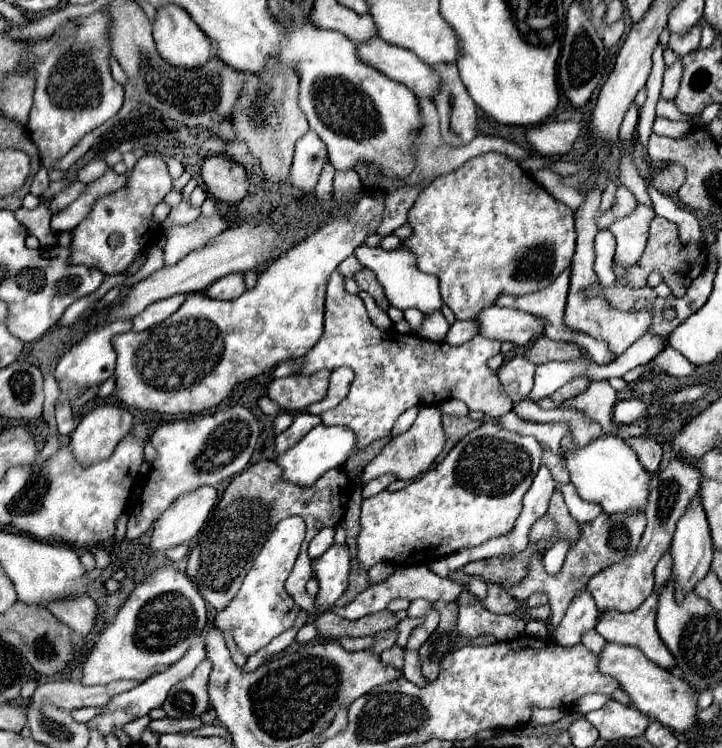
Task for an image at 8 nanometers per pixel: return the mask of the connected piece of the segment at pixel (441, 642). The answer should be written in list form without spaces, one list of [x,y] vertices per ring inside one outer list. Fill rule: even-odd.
[[[437,602],[433,608],[441,612],[441,622],[435,628],[435,632],[429,636],[429,640],[419,648],[421,672],[429,682],[433,682],[439,676],[439,662],[445,654],[459,650],[467,644],[491,644],[491,636],[489,638],[487,636],[483,636],[483,638],[463,638],[455,630],[457,612],[459,612],[455,602]]]

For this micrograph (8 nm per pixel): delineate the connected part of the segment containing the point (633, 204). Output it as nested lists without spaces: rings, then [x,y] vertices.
[[[617,184],[617,198],[615,198],[615,204],[611,206],[609,212],[605,214],[613,214],[613,216],[627,216],[631,212],[635,212],[637,208],[637,198],[633,196],[633,192],[629,188],[625,188],[623,184]]]

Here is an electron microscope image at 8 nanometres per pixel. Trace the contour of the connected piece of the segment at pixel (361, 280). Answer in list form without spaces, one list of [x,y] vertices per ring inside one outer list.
[[[363,268],[363,270],[359,270],[359,272],[355,272],[355,282],[357,282],[357,286],[361,288],[361,290],[365,290],[365,292],[369,292],[373,298],[375,298],[375,302],[379,304],[379,308],[383,310],[383,312],[387,312],[391,306],[389,306],[389,302],[387,302],[387,298],[385,298],[385,292],[383,292],[383,288],[381,288],[381,284],[377,282],[377,278],[375,278],[375,274],[369,270],[369,268]]]

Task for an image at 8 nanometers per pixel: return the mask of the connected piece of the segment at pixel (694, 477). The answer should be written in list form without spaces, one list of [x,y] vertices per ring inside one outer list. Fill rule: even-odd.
[[[671,458],[671,462],[667,464],[667,468],[661,474],[653,474],[651,496],[649,496],[647,508],[645,508],[647,528],[645,528],[639,548],[631,556],[621,560],[619,564],[613,564],[613,566],[605,568],[603,572],[595,574],[587,584],[587,592],[593,596],[593,600],[601,612],[609,612],[609,610],[631,612],[631,610],[637,610],[651,596],[653,586],[655,586],[653,570],[655,570],[659,558],[663,556],[663,552],[669,548],[677,520],[681,518],[687,504],[691,502],[691,496],[695,496],[695,492],[699,488],[699,480],[701,480],[699,468],[695,466],[695,462],[685,460],[685,458]]]

